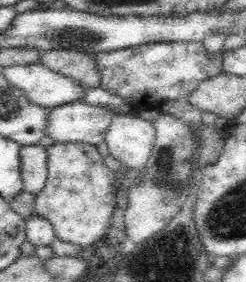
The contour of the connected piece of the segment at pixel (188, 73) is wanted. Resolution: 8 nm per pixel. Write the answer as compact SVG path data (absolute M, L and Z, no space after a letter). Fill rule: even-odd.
M149 42L118 50L94 53L94 65L100 73L98 86L130 102L152 108L166 100L186 99L207 78L222 73L222 58L209 60L203 42Z

